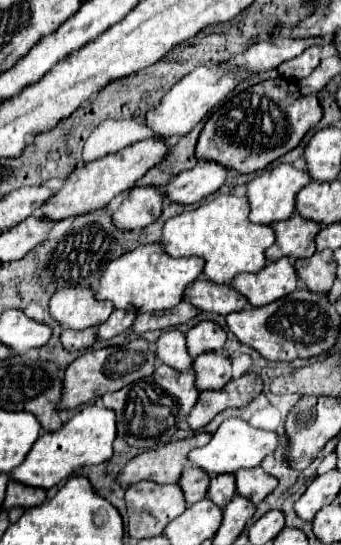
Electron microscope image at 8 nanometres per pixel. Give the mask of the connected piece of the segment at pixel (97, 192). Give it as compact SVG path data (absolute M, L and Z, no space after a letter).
M154 136L144 138L136 144L130 144L114 154L106 154L82 168L76 168L66 184L48 200L48 204L42 208L42 214L46 218L52 220L62 220L68 216L78 216L78 214L86 214L90 210L96 208L104 208L114 196L118 196L120 192L128 192L136 186L136 182L156 164L160 164L170 152L170 144L162 144L162 140L154 140Z

